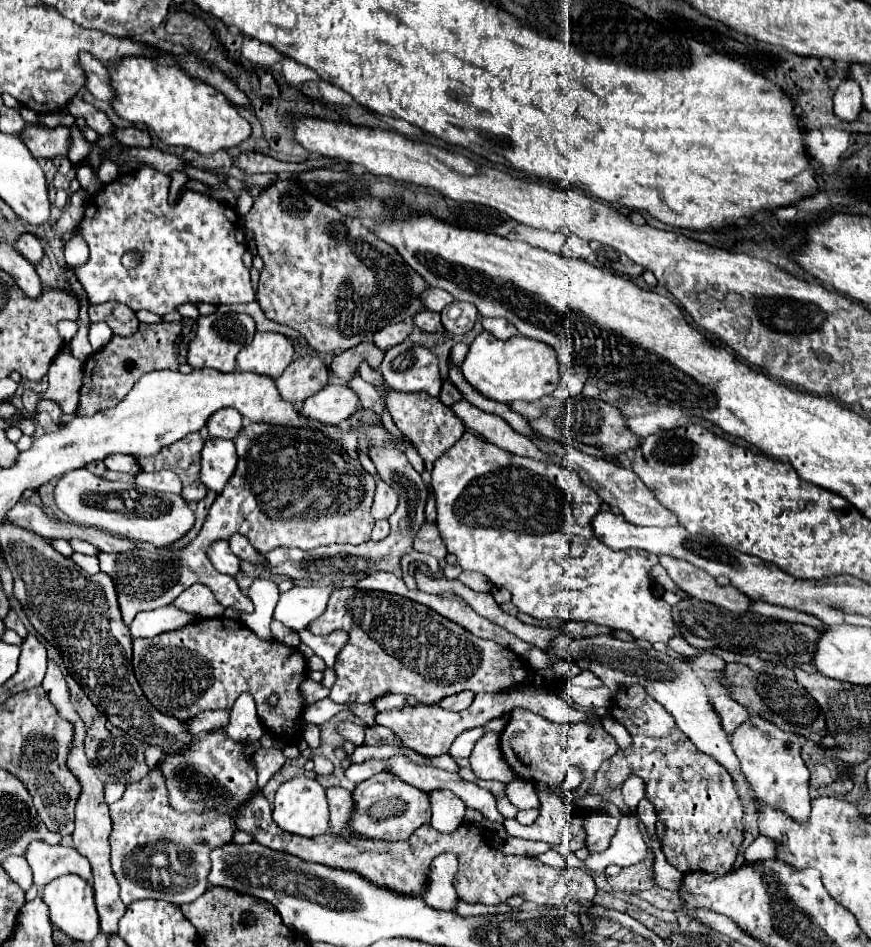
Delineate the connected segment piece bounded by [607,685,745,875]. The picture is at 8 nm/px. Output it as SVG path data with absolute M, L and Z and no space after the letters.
M641 685L619 689L611 707L611 715L619 723L623 723L625 729L631 733L633 747L625 751L617 751L615 757L611 757L611 769L607 771L607 779L613 785L621 785L631 773L645 779L647 799L655 805L657 817L667 825L667 833L663 839L663 853L667 857L667 863L679 869L681 873L687 873L687 871L705 871L711 875L729 873L737 859L737 849L743 843L743 831L745 831L743 805L735 789L733 777L711 755L701 753L685 737L685 733L677 729L673 717L663 709L663 705L651 699Z

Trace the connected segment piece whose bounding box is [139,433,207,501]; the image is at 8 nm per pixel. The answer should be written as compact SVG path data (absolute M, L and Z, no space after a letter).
M191 433L177 441L175 445L167 445L155 457L141 457L143 471L161 471L169 469L179 475L183 483L181 497L185 501L199 501L205 497L207 489L199 479L199 451L203 449L203 437L199 433Z

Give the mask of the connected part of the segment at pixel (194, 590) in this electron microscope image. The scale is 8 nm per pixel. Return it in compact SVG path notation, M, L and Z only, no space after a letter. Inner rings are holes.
M191 585L189 589L185 589L177 599L175 605L183 611L189 613L199 613L201 617L219 617L223 615L225 607L215 599L213 591L207 585Z

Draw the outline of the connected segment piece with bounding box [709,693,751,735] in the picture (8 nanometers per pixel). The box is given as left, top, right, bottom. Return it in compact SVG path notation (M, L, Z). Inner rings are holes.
M725 693L721 695L713 695L709 699L713 711L719 715L721 719L721 727L727 735L731 735L743 721L747 721L747 717L751 715L747 709L743 709L743 705L739 705L737 701L733 701L731 697L727 697Z

